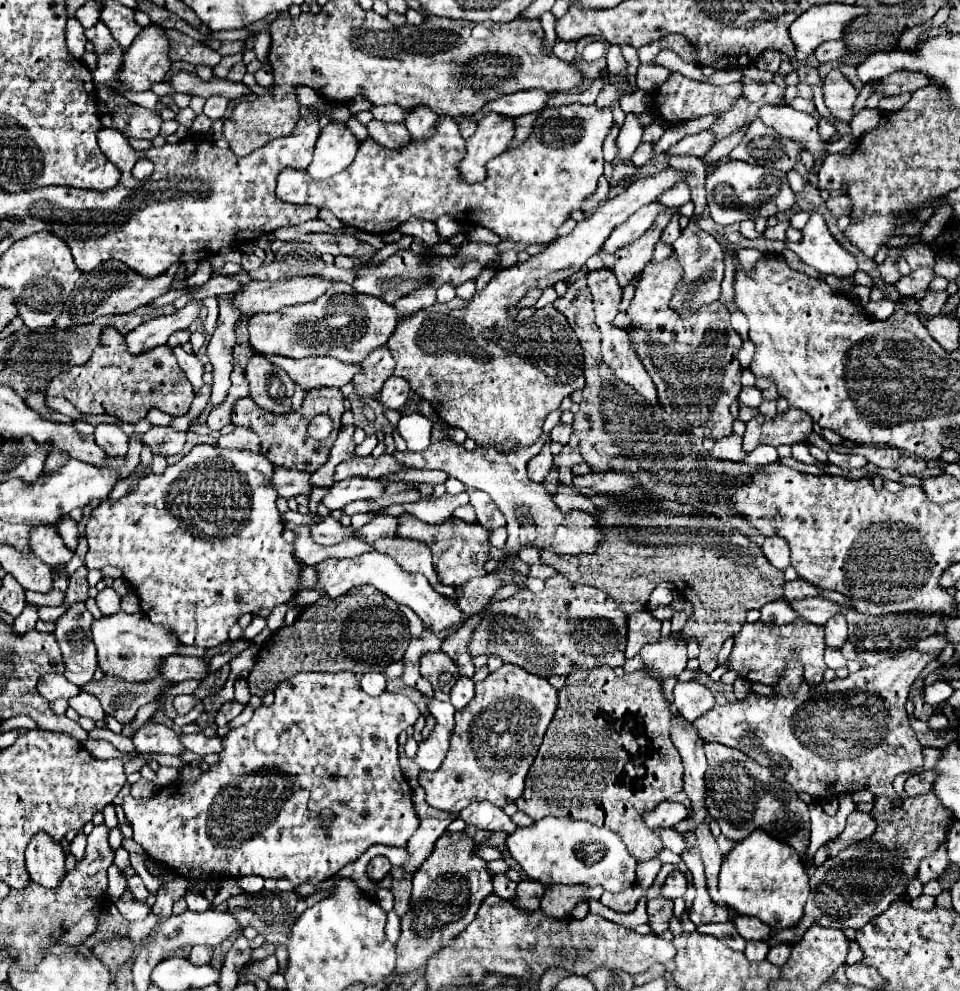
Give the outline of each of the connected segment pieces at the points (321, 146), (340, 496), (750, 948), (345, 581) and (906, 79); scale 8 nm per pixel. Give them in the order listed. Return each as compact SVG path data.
M328 123L316 143L314 159L306 169L314 179L328 179L346 169L358 151L358 137L348 125Z
M354 477L346 481L338 481L330 487L322 503L334 511L342 509L344 505L358 501L358 499L372 499L384 495L384 481L380 479L370 479L370 477Z
M748 941L744 953L746 953L748 961L762 961L762 959L766 959L768 949L770 949L770 945L766 941Z
M364 553L364 555L352 557L352 559L326 559L318 565L314 565L314 569L316 569L316 575L318 575L318 583L316 583L314 589L320 591L328 599L336 599L336 597L344 595L346 591L354 589L356 585L370 583L378 591L382 591L390 599L394 599L396 603L410 607L424 621L424 627L430 633L448 631L450 627L454 627L456 623L460 623L464 619L464 613L458 609L458 603L454 599L434 591L432 585L428 583L428 579L422 573L404 571L400 565L396 565L396 561L390 555Z
M902 69L902 71L894 71L892 75L884 77L876 91L882 91L886 97L890 97L890 95L898 95L904 91L914 93L916 89L920 89L924 85L932 85L932 79L926 73Z

